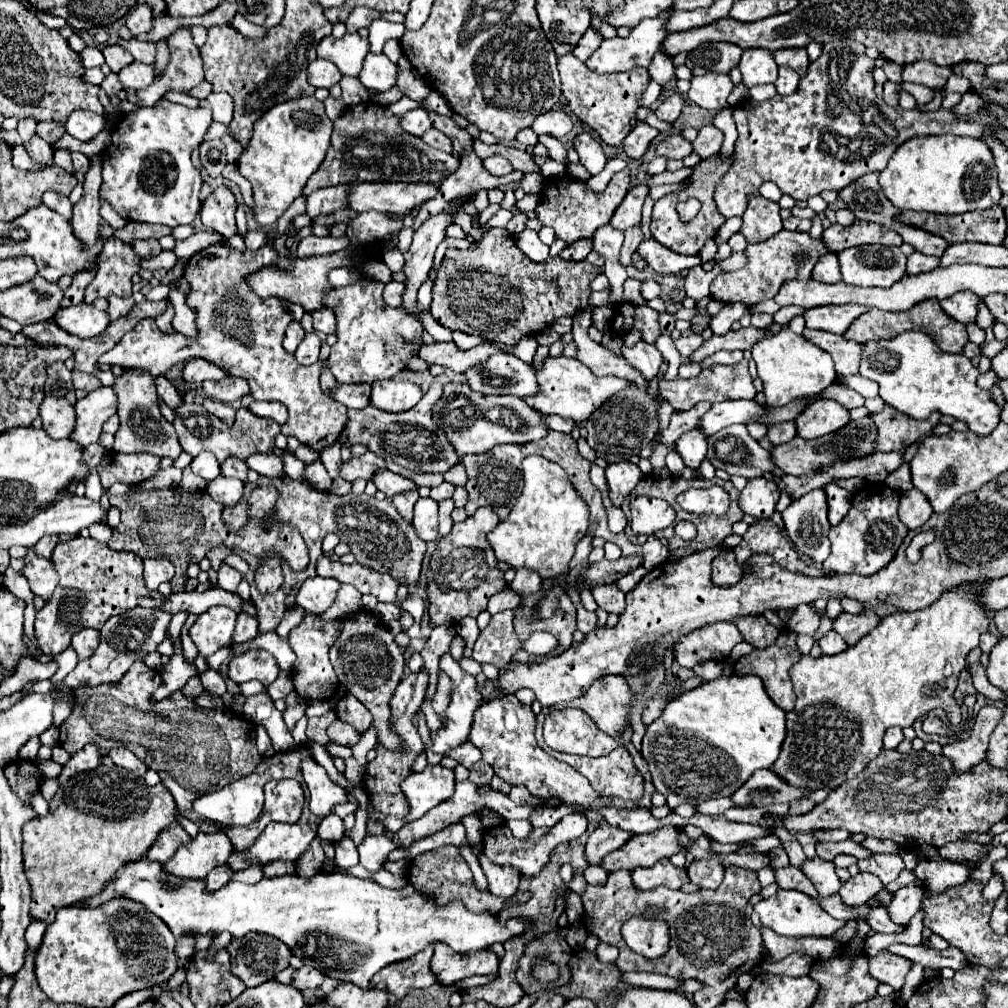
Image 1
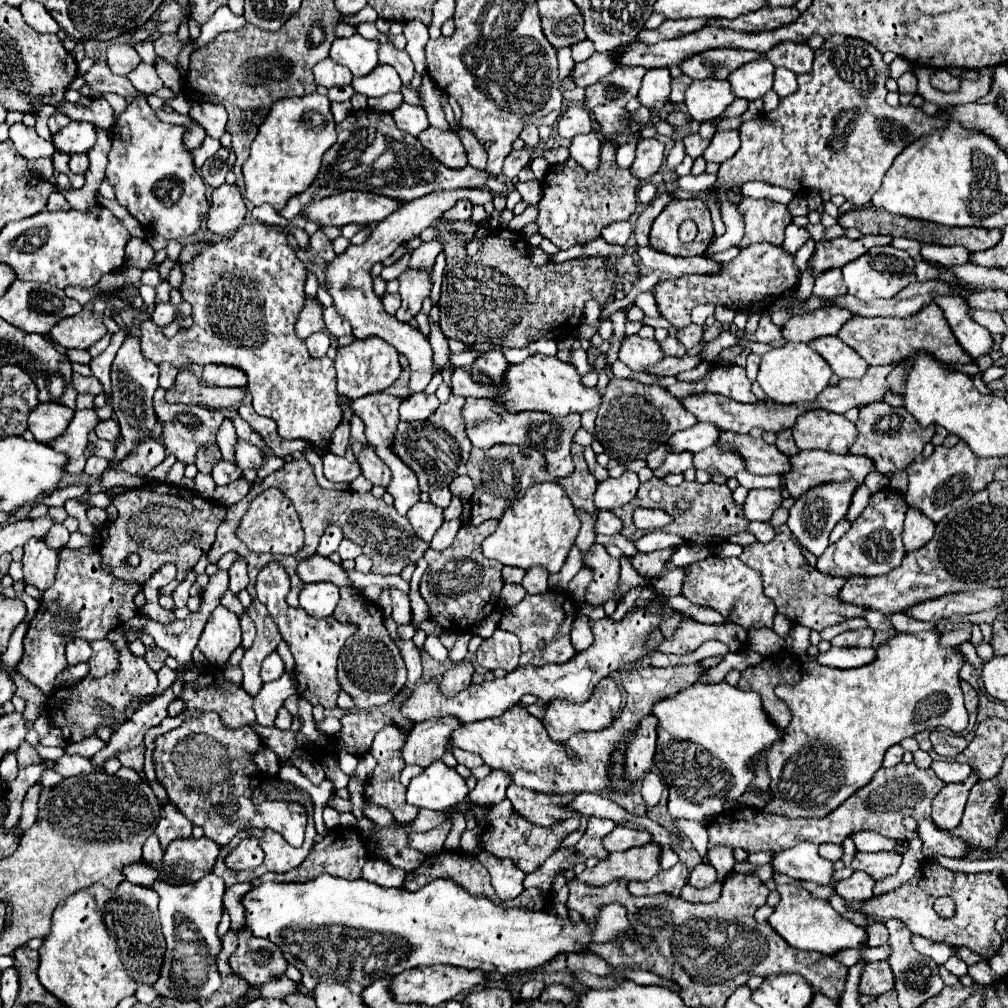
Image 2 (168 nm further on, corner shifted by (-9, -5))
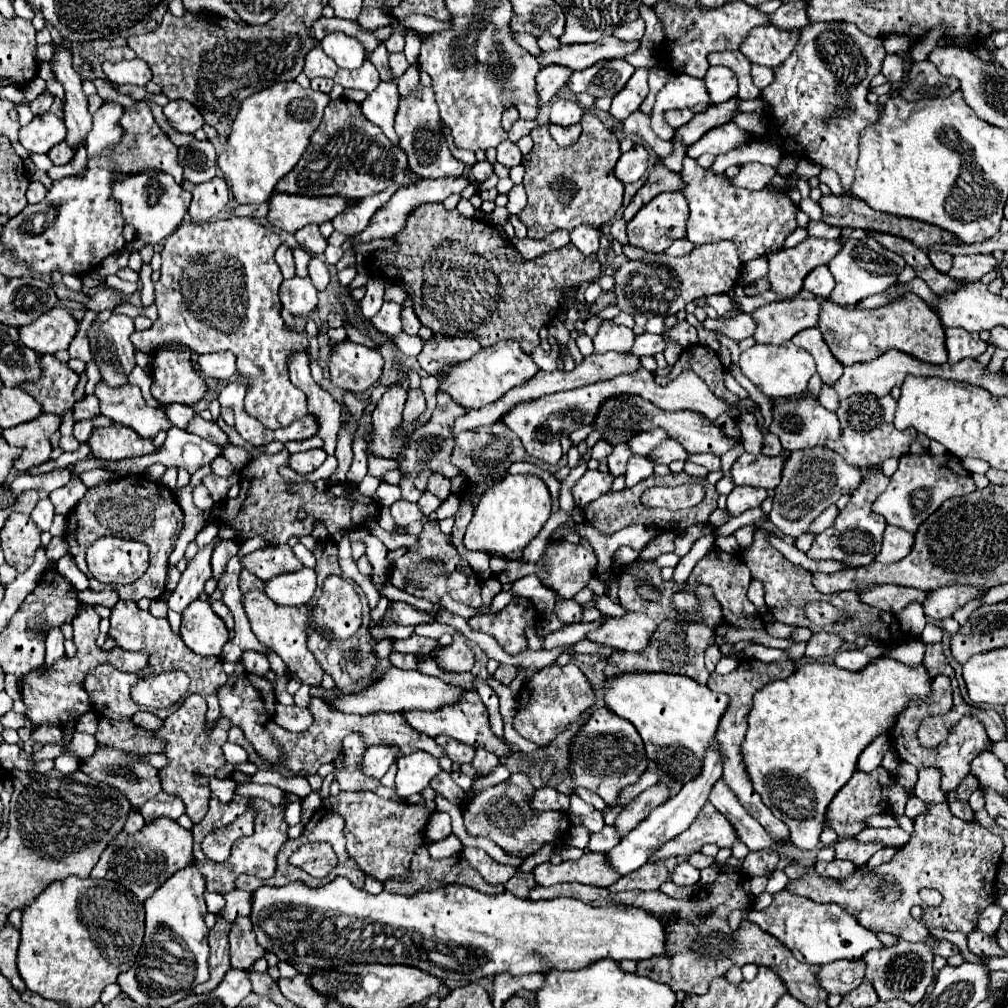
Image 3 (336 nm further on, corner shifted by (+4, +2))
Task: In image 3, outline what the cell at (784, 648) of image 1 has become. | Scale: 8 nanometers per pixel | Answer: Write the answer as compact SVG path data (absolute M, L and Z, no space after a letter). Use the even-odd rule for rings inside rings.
M742 659L740 665L728 673L728 675L718 675L718 673L712 673L710 679L708 679L708 687L712 691L718 691L718 693L726 693L730 697L730 705L720 721L720 727L718 727L718 741L720 741L720 757L722 757L722 763L724 763L724 773L722 773L722 779L726 779L726 785L736 793L740 805L770 833L772 839L786 839L790 833L786 829L786 823L778 817L774 817L770 813L770 809L762 803L762 799L758 797L758 793L754 791L752 787L752 781L746 773L746 767L742 765L742 739L746 737L746 729L748 729L748 713L752 709L752 697L758 689L762 689L766 683L770 681L776 681L776 679L786 679L788 675L792 675L794 671L794 665L790 665L790 661L782 661L782 663L762 663L758 659Z

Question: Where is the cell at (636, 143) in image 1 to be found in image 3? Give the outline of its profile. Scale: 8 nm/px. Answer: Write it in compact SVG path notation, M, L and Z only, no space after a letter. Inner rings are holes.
M634 145L630 151L620 155L614 173L622 183L628 185L628 183L638 181L646 173L646 165L648 165L646 147L644 145Z

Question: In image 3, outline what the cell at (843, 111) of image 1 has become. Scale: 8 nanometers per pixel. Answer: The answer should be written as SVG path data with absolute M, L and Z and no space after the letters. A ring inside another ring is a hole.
M808 23L792 55L774 69L774 83L762 91L770 113L766 133L760 137L746 135L742 145L766 141L780 149L782 157L800 157L832 169L840 175L844 193L850 193L854 169L858 165L858 141L862 129L876 125L884 109L866 99L870 81L880 73L886 57L882 39L858 31L852 23Z

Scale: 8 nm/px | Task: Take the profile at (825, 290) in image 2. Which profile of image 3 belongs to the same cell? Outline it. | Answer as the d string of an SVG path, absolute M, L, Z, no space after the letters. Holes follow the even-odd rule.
M818 267L818 269L810 271L808 277L804 279L804 289L812 291L818 297L830 297L830 293L834 289L834 277L828 271L828 267Z

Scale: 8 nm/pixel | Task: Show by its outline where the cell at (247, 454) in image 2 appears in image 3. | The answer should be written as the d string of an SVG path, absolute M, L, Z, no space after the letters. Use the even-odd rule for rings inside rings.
M196 417L190 427L188 427L190 433L196 433L204 439L208 439L210 443L216 443L220 449L224 449L228 443L230 443L230 437L218 427L216 421L204 421L202 417Z

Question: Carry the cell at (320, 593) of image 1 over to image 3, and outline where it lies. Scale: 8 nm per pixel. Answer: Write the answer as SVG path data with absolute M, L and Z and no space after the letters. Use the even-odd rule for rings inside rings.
M314 569L284 573L266 581L266 595L278 605L306 605L316 591Z

